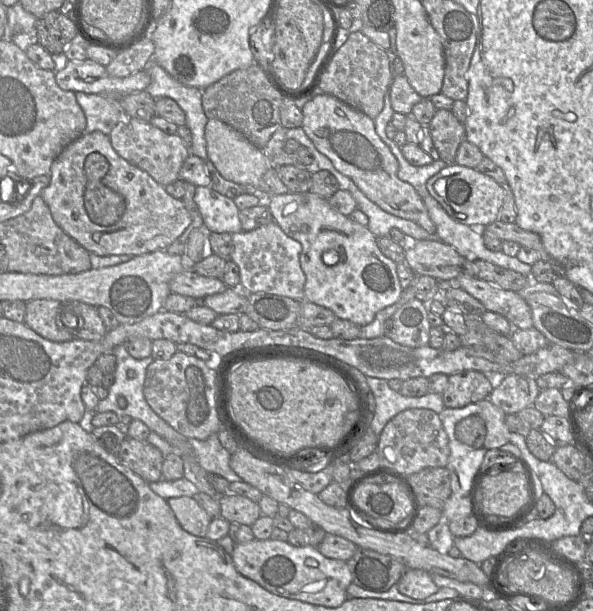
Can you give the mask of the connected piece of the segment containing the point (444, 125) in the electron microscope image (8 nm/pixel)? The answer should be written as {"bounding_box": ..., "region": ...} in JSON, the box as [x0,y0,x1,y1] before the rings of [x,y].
{"bounding_box":[429,109,466,164],"region":[[[438,109],[429,124],[433,143],[440,158],[449,164],[456,164],[460,144],[466,139],[465,125],[452,110]]]}

